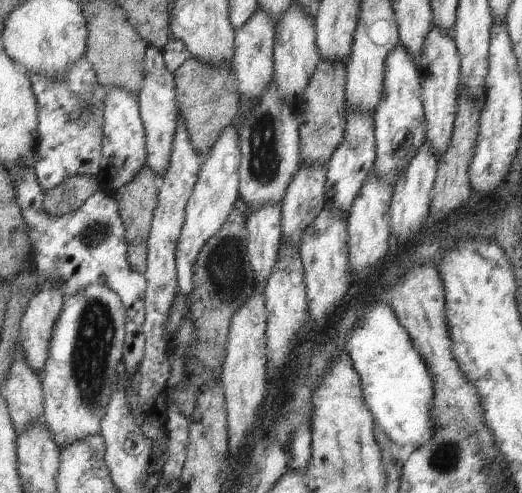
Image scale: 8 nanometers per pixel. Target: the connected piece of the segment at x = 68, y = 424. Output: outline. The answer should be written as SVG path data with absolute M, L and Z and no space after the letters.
M90 284L75 296L67 297L65 309L62 310L49 347L49 358L46 370L41 375L45 412L43 420L54 432L57 446L62 448L72 445L76 440L84 440L90 434L101 432L102 418L106 417L106 408L110 404L110 396L118 386L118 364L123 360L123 347L126 339L125 304L120 295L108 286Z

